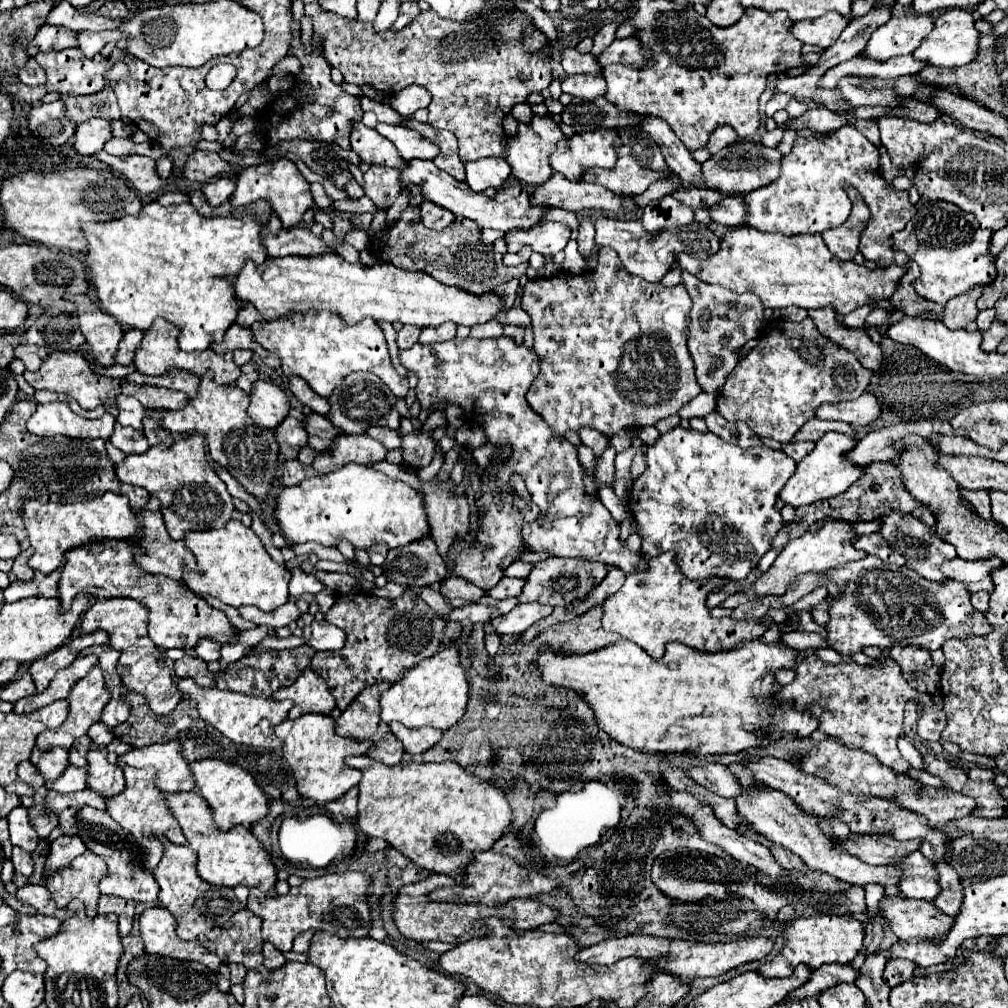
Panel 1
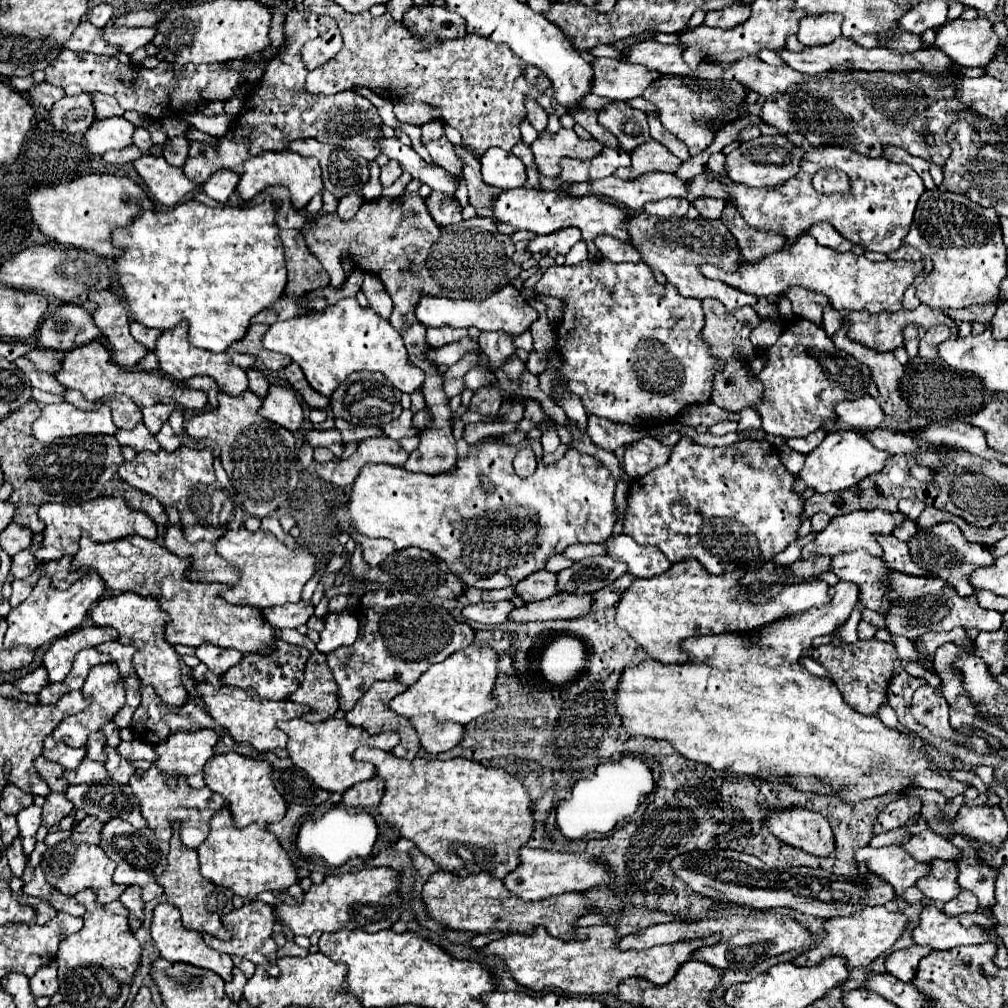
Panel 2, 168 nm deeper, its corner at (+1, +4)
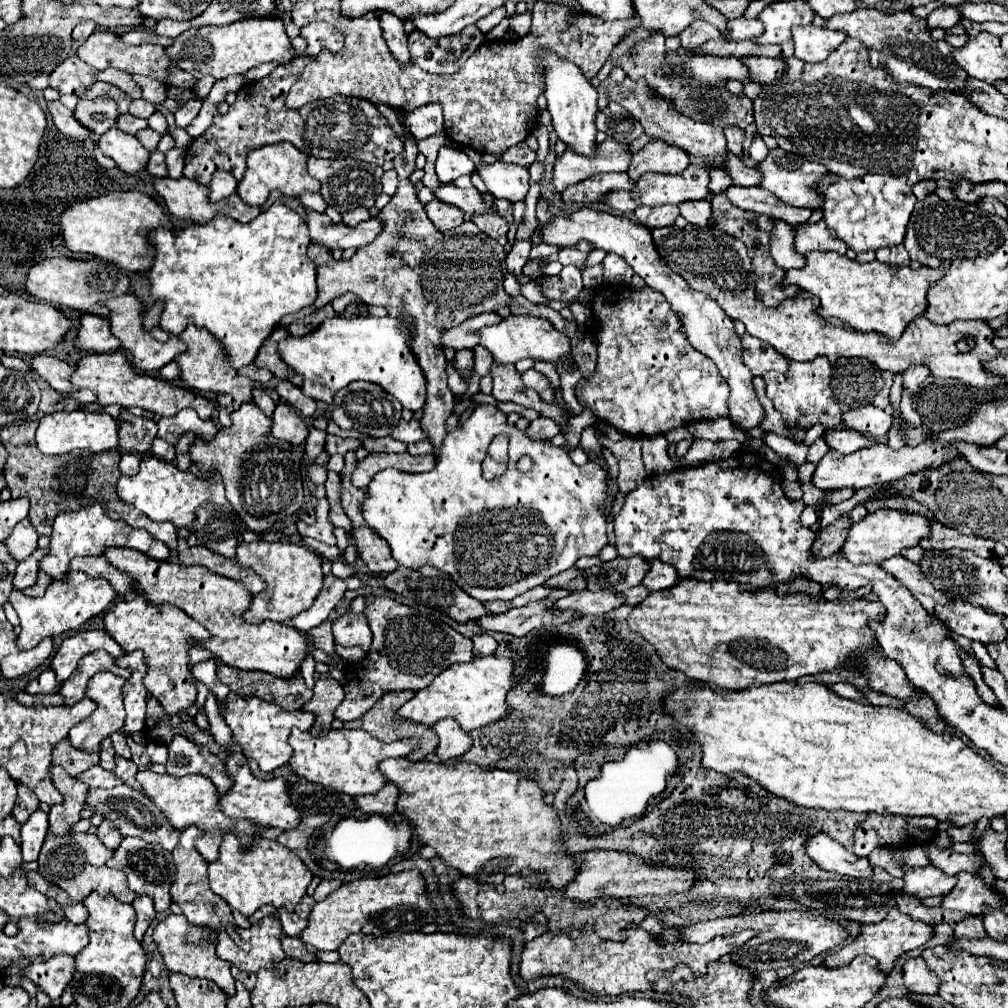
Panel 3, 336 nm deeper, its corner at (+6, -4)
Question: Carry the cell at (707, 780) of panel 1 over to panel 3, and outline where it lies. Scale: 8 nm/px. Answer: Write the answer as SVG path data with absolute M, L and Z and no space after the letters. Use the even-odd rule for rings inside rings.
M816 834L804 842L804 850L812 862L816 862L822 870L838 872L852 878L870 878L872 868L868 858L860 858L846 850L842 844L832 840L826 834Z

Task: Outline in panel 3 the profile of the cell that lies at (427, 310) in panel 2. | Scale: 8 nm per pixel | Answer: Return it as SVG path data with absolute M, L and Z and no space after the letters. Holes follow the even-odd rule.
M510 314L502 318L498 324L484 326L476 332L480 336L480 346L484 346L492 358L500 364L514 364L522 358L536 358L544 362L556 362L560 356L570 356L570 338L558 332L552 322L546 318L532 318L532 316L516 316Z

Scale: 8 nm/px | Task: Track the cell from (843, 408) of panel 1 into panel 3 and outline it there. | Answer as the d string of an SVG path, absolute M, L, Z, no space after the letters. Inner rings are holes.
M862 406L856 410L848 410L842 416L842 422L846 428L856 430L864 436L880 438L892 428L892 414L876 406Z

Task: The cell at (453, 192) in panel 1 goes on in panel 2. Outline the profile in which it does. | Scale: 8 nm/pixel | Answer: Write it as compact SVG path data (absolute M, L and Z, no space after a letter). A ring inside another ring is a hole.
M517 188L517 190L501 192L493 202L493 210L501 222L511 224L517 230L531 230L535 234L553 234L557 230L575 226L583 232L583 240L595 240L601 234L609 234L625 244L631 244L629 234L625 232L625 226L623 226L629 220L629 216L621 208L599 200L597 196L575 198L575 196L567 196L565 192Z

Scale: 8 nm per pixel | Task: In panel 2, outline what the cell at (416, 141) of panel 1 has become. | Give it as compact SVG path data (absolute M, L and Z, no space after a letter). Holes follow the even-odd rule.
M445 136L439 138L439 140L433 140L425 146L427 146L427 150L429 150L429 154L431 154L431 158L437 166L441 166L443 170L447 170L453 176L461 174L463 162L461 162L461 158L457 158L457 152L453 150L453 144Z

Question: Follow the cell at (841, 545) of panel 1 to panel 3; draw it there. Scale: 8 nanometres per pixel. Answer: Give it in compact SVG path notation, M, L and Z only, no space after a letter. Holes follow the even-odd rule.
M882 508L872 514L866 514L864 520L858 520L850 526L844 546L840 548L840 556L854 564L880 564L884 558L892 558L892 556L900 554L902 548L916 546L922 536L928 536L928 518L926 516Z

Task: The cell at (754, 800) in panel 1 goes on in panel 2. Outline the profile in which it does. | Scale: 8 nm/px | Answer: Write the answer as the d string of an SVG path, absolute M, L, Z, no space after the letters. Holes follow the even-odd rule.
M865 846L855 852L855 860L867 862L867 868L883 876L899 894L915 886L919 878L931 872L929 864L917 862L915 858L905 854L901 846L885 846L885 848Z

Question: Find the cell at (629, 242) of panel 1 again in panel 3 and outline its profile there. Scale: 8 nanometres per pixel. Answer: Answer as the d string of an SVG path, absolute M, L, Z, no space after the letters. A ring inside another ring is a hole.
M686 224L686 228L670 226L670 228L654 228L652 230L652 240L656 244L658 254L662 260L672 268L678 270L678 274L688 282L690 288L704 292L712 300L718 302L718 306L732 318L740 320L746 326L746 332L754 338L760 338L774 346L780 354L786 358L796 358L796 360L810 360L816 356L826 356L830 362L836 362L842 356L862 356L870 364L878 366L880 370L888 372L904 372L910 364L926 362L932 370L934 376L940 378L958 378L966 382L968 386L976 388L992 388L1000 384L1000 378L992 378L984 374L980 360L984 358L994 358L1000 354L990 340L994 332L988 328L986 322L972 322L972 320L956 320L950 324L936 326L928 322L924 316L914 318L904 334L892 342L884 334L878 332L856 332L850 326L842 322L828 322L820 318L818 306L820 300L808 292L802 292L796 298L790 298L788 302L776 306L776 308L766 308L760 304L760 300L754 296L754 278L752 278L752 264L746 254L744 242L738 238L732 238L724 234L722 230L714 228L712 224L708 226L694 226ZM974 334L974 348L970 352L962 354L956 348L958 340L970 340Z

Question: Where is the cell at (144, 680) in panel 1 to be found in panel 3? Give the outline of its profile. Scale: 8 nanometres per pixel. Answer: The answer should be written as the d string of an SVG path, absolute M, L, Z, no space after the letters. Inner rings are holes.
M142 596L116 602L104 616L104 630L122 646L124 652L142 650L146 660L146 690L162 704L169 715L186 712L196 700L196 688L192 686L192 674L188 670L188 648L194 642L206 640L208 630L194 618L184 614L172 604L152 606Z

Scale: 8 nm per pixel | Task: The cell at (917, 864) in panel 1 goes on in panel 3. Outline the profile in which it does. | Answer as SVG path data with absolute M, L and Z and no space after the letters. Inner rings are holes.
M960 872L958 884L952 888L952 892L942 896L940 908L960 910L960 912L966 912L966 914L982 914L984 904L998 908L1000 900L994 892L990 892L990 888L994 888L994 884L986 884L976 874Z

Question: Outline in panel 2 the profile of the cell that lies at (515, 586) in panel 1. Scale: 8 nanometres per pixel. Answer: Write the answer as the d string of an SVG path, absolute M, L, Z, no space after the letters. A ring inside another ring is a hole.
M541 570L537 574L531 574L531 578L525 578L521 580L515 590L519 592L519 596L529 602L529 600L543 600L543 598L549 598L553 594L559 594L559 588L557 588L557 574L553 572L547 572L547 570Z

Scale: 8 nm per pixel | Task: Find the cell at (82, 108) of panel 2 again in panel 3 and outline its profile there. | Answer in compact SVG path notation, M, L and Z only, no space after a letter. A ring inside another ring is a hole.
M96 98L96 100L80 100L74 110L74 118L88 128L94 134L104 134L104 130L110 130L114 126L114 120L118 116L116 102L110 98Z

